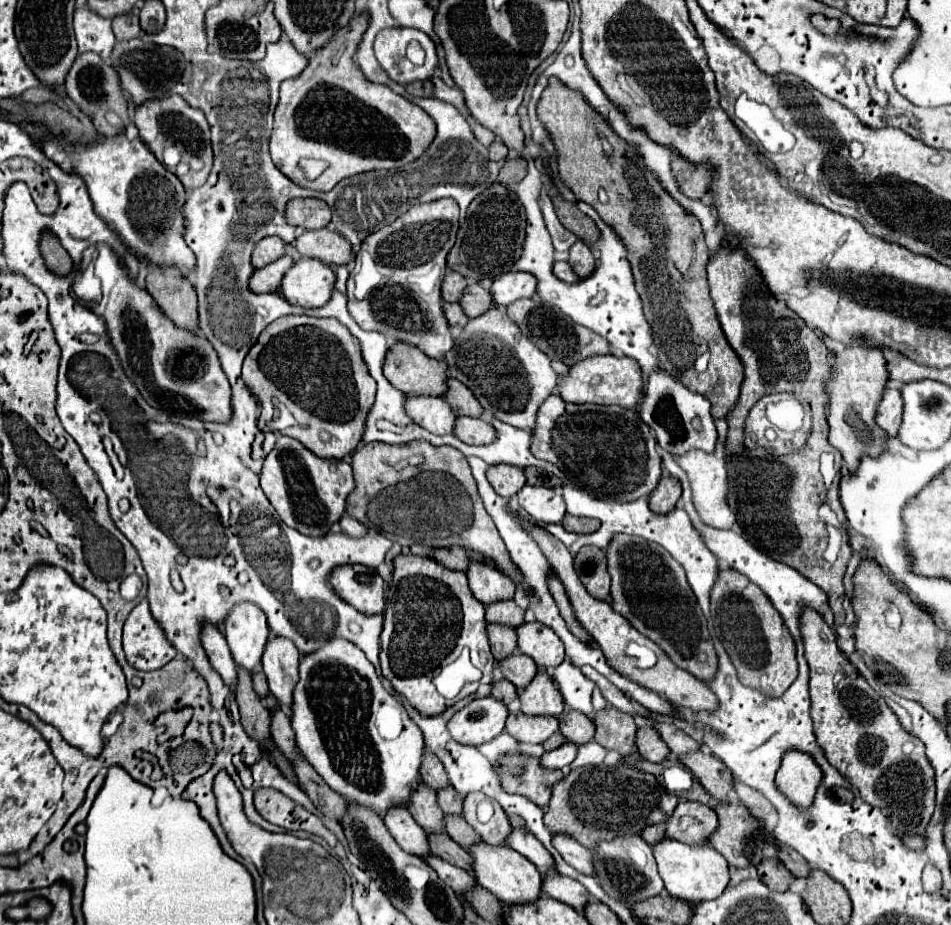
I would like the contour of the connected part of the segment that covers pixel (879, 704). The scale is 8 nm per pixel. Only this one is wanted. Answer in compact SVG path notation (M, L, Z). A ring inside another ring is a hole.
M805 607L801 615L801 637L805 645L805 659L811 669L811 683L809 683L811 719L813 719L813 729L815 729L819 745L825 749L829 763L835 765L835 769L851 785L859 789L863 799L871 803L873 807L879 807L887 817L891 817L893 827L897 827L897 835L905 839L907 847L919 851L923 847L925 827L935 807L935 769L931 767L925 755L923 741L901 727L891 707L871 689L867 679L841 653L841 649L837 647L833 629L823 621L823 617L819 617L817 611L809 607Z

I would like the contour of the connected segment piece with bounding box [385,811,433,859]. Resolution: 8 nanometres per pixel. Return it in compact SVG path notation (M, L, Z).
M395 811L395 815L389 815L385 819L385 825L391 833L391 837L401 845L403 851L417 855L417 857L431 857L429 849L429 837L427 833L415 823L409 811Z

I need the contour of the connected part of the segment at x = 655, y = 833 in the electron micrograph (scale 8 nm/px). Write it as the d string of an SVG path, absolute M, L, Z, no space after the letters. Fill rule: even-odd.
M655 825L655 827L647 827L647 831L643 831L641 835L649 845L657 845L665 839L665 825Z

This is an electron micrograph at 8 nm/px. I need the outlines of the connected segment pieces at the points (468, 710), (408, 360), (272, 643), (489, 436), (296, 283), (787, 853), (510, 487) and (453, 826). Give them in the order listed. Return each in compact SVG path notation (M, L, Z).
M495 697L473 699L461 711L457 711L447 729L457 743L463 745L483 745L495 739L503 729L509 717L509 709L505 703L497 701Z
M407 343L391 345L385 373L391 385L405 395L443 397L447 393L447 363L431 359Z
M271 637L267 641L267 653L263 653L263 671L275 699L293 707L293 689L299 681L299 659L301 653L289 639Z
M457 417L455 435L469 445L487 445L497 439L497 429L481 419Z
M303 257L287 271L281 283L283 297L301 307L323 307L335 289L335 273L319 259Z
M781 847L779 859L785 863L785 867L787 867L795 877L809 877L809 873L811 873L809 863L807 863L797 851L791 851L791 847Z
M505 463L491 465L487 469L487 479L493 485L493 489L503 497L513 497L525 485L523 469Z
M447 815L447 817L445 817L445 831L447 831L447 835L449 835L451 839L455 839L463 849L483 843L483 839L477 835L477 831L471 829L469 823L467 823L463 817Z

